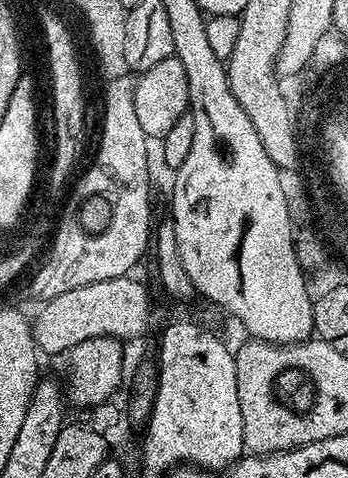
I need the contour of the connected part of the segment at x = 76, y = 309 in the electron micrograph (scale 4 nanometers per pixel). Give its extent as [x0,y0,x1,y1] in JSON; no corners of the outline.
[31,276,152,355]

